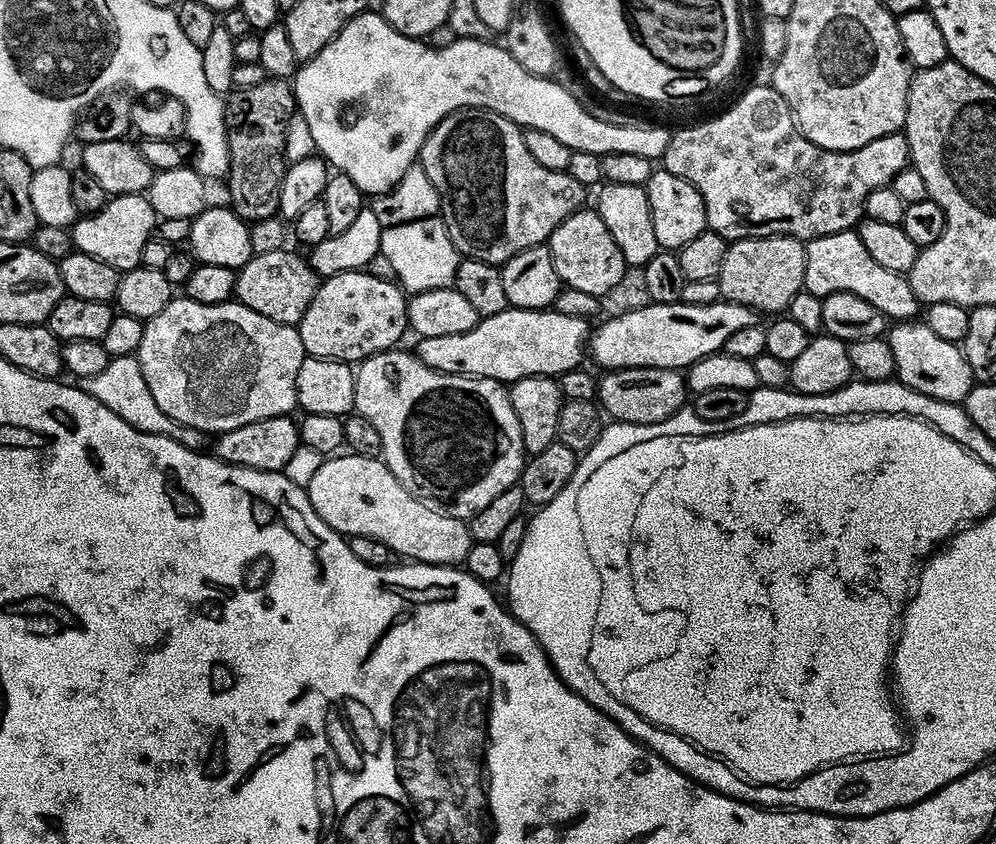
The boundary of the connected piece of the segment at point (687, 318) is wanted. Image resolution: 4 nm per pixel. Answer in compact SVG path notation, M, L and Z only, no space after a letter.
M717 302L710 306L690 306L689 304L647 304L642 310L630 310L621 316L613 316L605 319L605 324L600 329L593 331L590 336L590 356L593 356L598 363L601 364L601 369L611 370L614 368L675 368L677 370L686 370L694 362L698 362L702 358L706 358L710 354L721 351L723 349L726 338L730 338L730 334L735 334L737 330L746 330L746 326L757 323L757 313L751 308L742 306L741 304L730 304L727 302Z

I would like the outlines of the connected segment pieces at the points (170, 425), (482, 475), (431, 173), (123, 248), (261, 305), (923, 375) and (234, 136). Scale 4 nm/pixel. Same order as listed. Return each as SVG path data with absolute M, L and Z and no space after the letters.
M136 355L111 357L106 370L101 370L99 374L79 377L78 387L90 394L90 398L98 398L98 402L102 402L106 410L114 410L114 414L118 414L122 422L134 426L134 430L165 436L187 448L200 450L205 447L205 433L198 431L194 426L186 426L170 418L170 414L163 412L158 407L158 402L154 402L154 394L150 394L150 386L146 386L146 378L142 378L142 366Z
M400 351L379 352L359 361L358 367L355 369L355 411L361 416L370 418L370 423L378 429L378 434L382 437L382 459L394 474L394 478L398 478L398 482L402 482L402 486L406 486L408 492L420 500L439 506L454 518L465 522L471 521L472 516L478 514L478 510L482 510L482 506L487 506L493 498L498 498L498 494L502 494L502 490L513 487L519 481L520 471L526 463L522 430L518 426L518 414L514 414L514 406L510 406L508 388L501 381L481 376L451 376L445 372L435 372L433 368L421 362L419 355L412 353L411 356L408 352Z
M461 110L452 112L426 138L418 157L419 167L426 170L434 190L440 195L439 215L461 257L481 260L497 266L506 263L514 254L530 246L544 244L570 218L570 214L585 207L586 190L568 172L546 170L534 162L526 150L521 125L497 112L487 110Z
M135 192L134 194L122 194L108 199L106 206L89 216L80 216L72 225L72 246L75 251L82 254L90 254L90 258L98 258L98 262L106 262L106 266L114 266L117 272L123 274L141 267L142 249L146 242L153 239L158 217L154 206L148 200L147 195Z
M284 248L270 250L270 254L254 254L236 272L235 299L250 310L270 318L270 322L299 325L302 314L314 302L314 294L320 289L321 277L316 275L311 263Z
M920 318L893 323L887 329L886 339L894 354L895 379L910 386L910 390L918 390L918 394L963 405L964 399L973 390L974 377L960 344L951 344L946 342L946 338L938 338L938 334L934 334L934 330L930 330L930 326Z
M267 79L258 82L258 86L246 86L227 93L224 100L224 129L228 135L228 200L232 211L238 213L245 222L261 220L277 215L278 194L282 186L282 178L286 171L286 134L288 119L297 115L294 88L287 80Z

